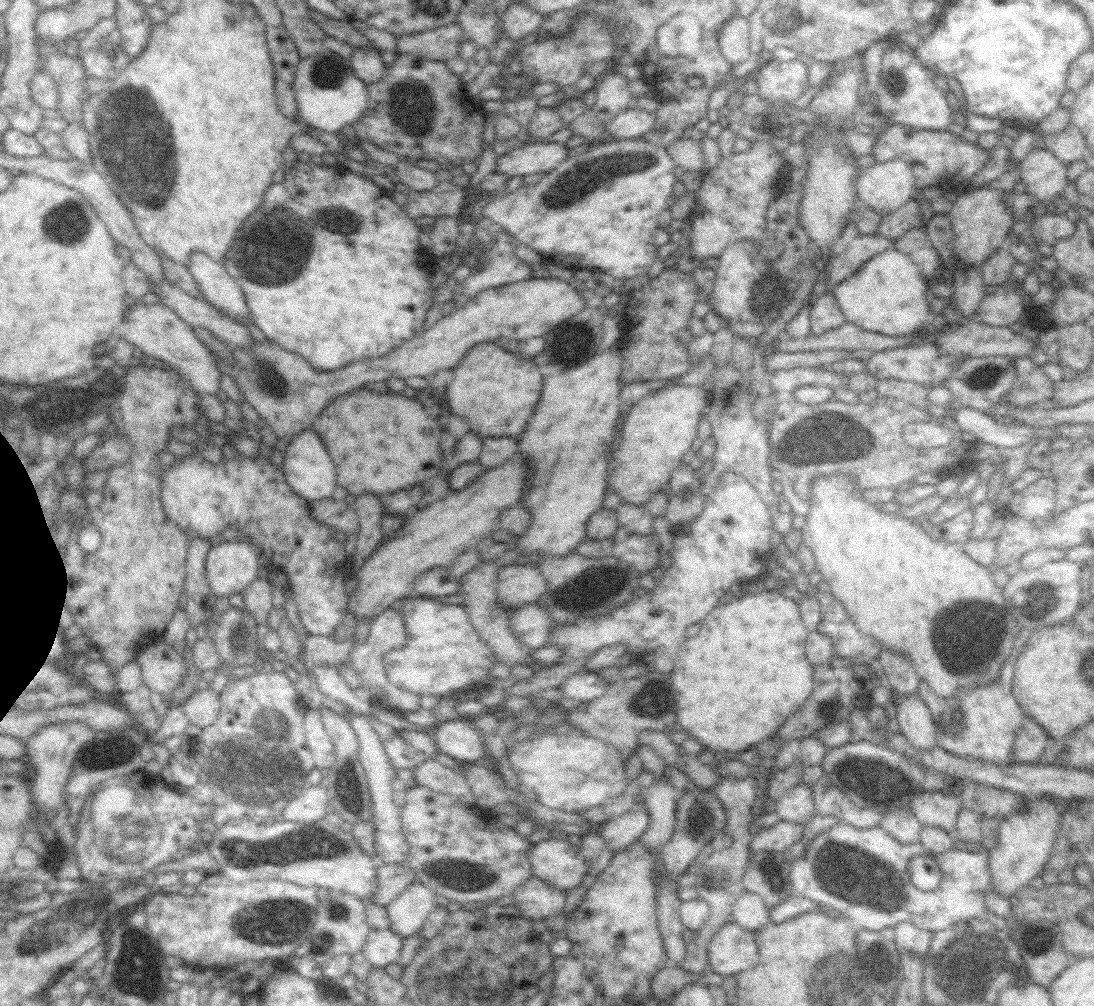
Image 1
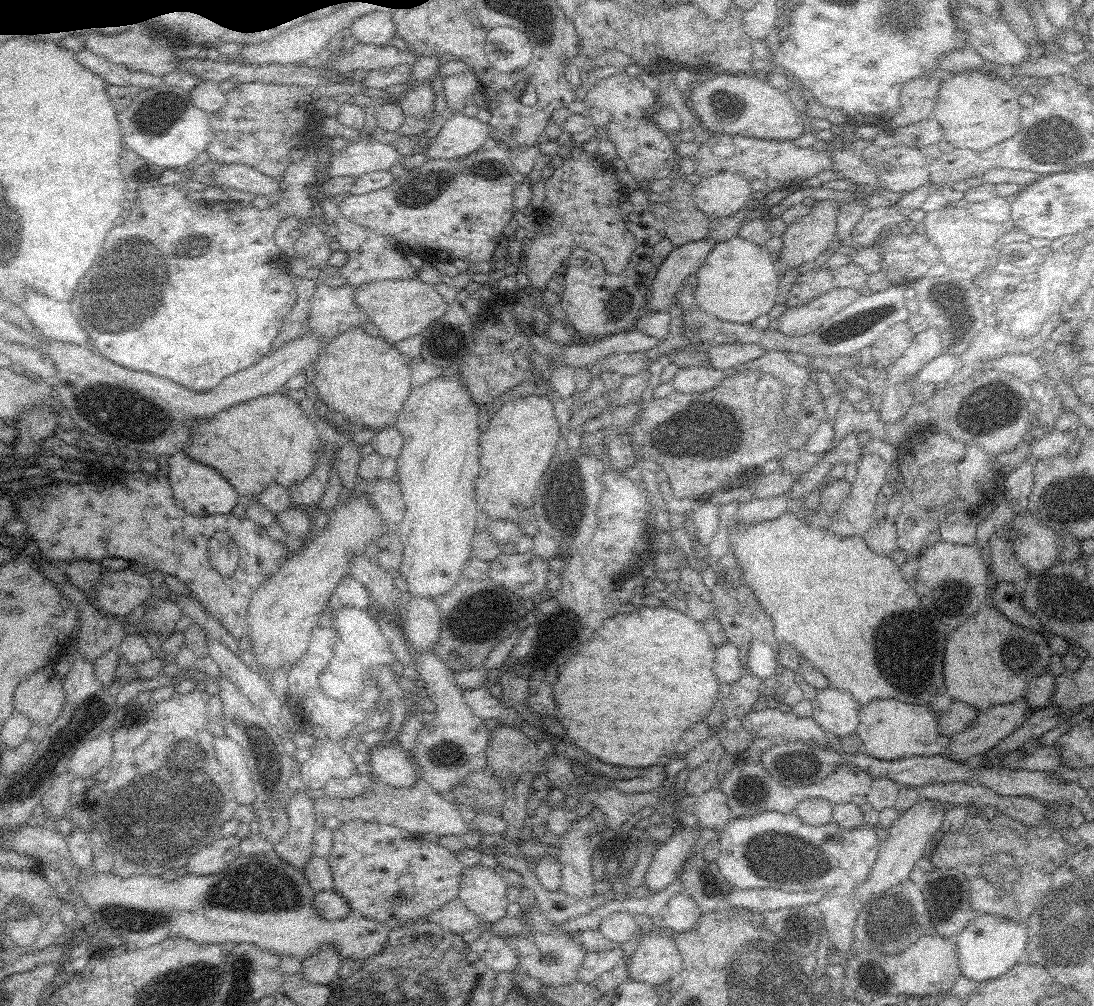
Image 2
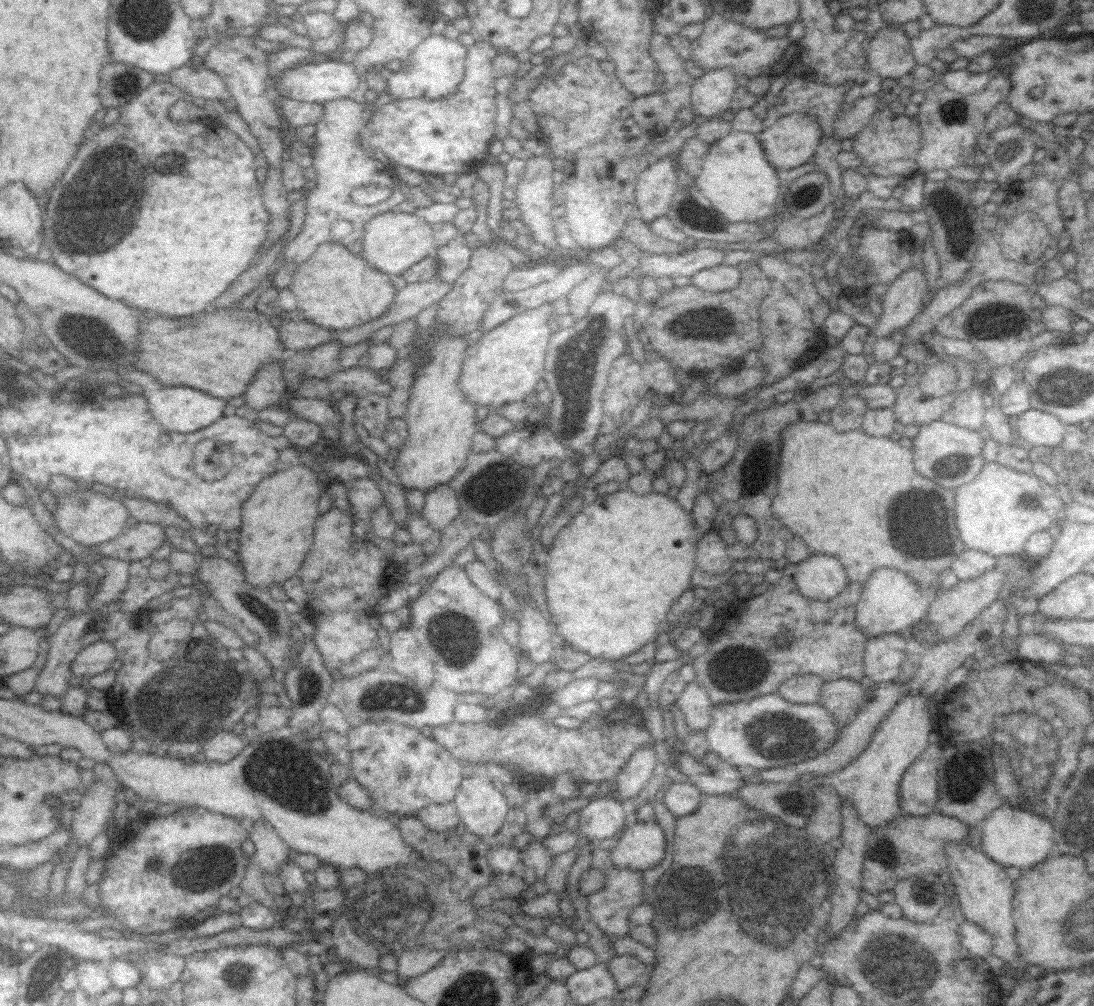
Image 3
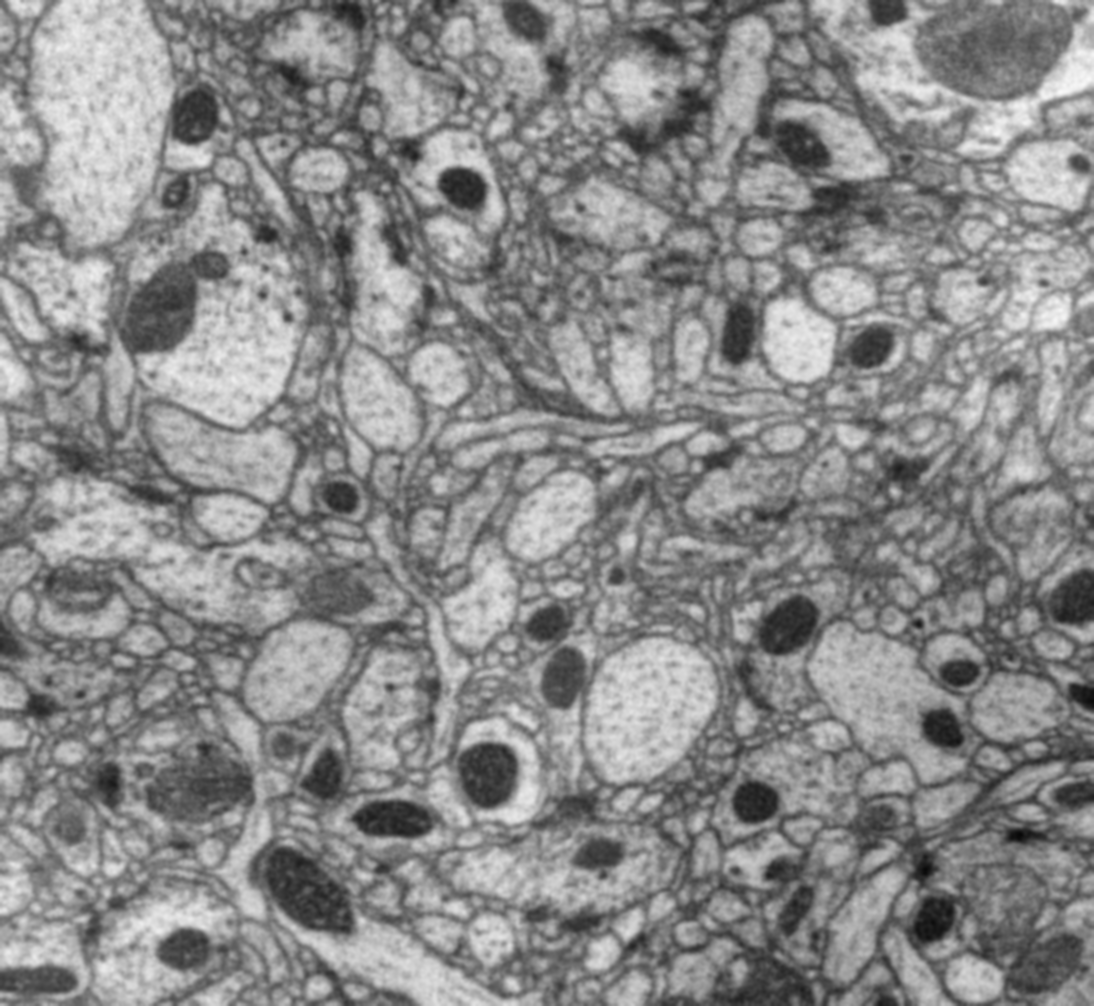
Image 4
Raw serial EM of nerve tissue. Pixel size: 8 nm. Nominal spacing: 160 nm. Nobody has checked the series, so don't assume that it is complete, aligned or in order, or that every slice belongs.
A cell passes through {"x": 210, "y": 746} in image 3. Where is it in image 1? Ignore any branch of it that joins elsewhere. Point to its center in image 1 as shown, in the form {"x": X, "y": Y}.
{"x": 312, "y": 804}

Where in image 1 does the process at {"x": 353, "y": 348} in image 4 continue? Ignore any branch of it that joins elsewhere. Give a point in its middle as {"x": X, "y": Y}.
{"x": 501, "y": 393}

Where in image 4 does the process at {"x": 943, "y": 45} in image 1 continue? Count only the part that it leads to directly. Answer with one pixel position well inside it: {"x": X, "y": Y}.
{"x": 1002, "y": 58}

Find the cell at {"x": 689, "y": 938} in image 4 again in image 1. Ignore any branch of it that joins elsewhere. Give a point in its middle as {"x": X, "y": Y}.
{"x": 751, "y": 912}

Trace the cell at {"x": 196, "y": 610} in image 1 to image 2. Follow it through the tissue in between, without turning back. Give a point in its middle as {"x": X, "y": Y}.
{"x": 86, "y": 575}

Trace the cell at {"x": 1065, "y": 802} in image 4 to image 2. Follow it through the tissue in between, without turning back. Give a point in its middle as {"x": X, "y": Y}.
{"x": 1080, "y": 747}

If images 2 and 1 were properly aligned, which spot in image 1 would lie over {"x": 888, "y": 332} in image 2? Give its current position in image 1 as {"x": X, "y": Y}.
{"x": 1022, "y": 388}

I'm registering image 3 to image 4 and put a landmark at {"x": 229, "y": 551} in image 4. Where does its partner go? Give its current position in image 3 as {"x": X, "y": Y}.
{"x": 192, "y": 439}

